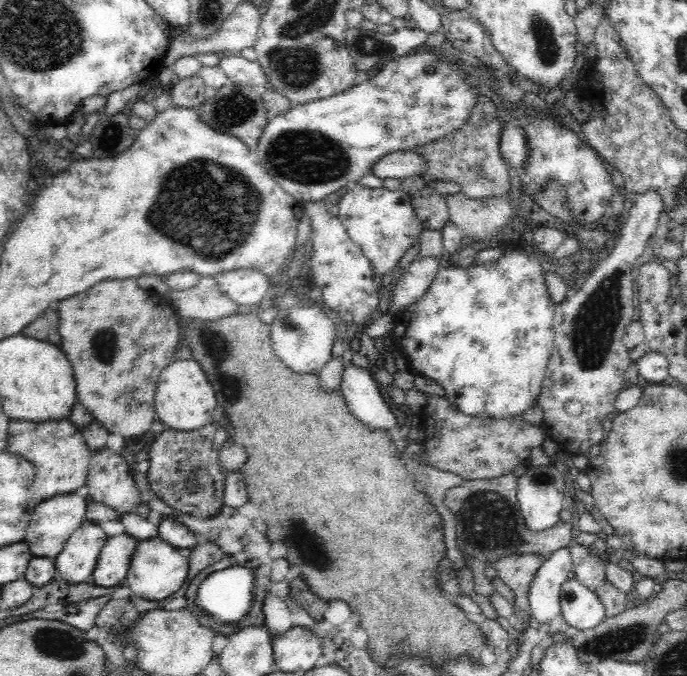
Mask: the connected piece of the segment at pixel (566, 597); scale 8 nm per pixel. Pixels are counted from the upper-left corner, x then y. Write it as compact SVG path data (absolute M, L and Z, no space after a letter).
M568 579L560 589L559 607L567 625L578 632L596 628L604 620L602 605L592 589Z

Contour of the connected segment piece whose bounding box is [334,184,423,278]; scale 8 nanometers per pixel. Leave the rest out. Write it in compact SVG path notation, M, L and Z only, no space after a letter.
M359 184L353 185L341 193L334 207L334 213L352 240L372 261L375 275L387 278L398 258L403 256L412 242L419 241L419 234L423 229L415 220L411 196L402 190L388 191L384 187L369 188Z

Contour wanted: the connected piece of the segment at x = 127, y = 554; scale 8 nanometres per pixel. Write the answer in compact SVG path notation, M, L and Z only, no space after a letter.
M126 533L108 537L97 558L89 582L109 591L124 580L137 541Z

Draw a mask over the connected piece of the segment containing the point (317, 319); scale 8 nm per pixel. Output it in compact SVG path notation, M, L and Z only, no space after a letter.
M308 304L302 308L279 309L276 320L270 325L274 353L283 364L298 374L319 374L333 360L332 349L339 341L336 326L324 315L321 306Z

